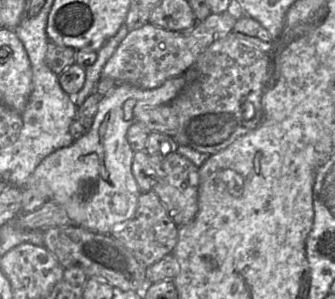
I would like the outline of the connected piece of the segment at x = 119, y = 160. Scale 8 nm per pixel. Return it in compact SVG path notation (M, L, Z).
M183 74L166 80L161 86L154 89L141 89L129 84L117 83L110 93L100 98L91 129L71 145L60 148L45 157L25 184L19 187L36 187L48 200L53 200L63 206L74 223L71 226L110 234L116 225L129 220L134 215L141 194L132 173L134 151L127 141L127 130L138 121L139 114L145 108L169 104L184 85L185 77Z

